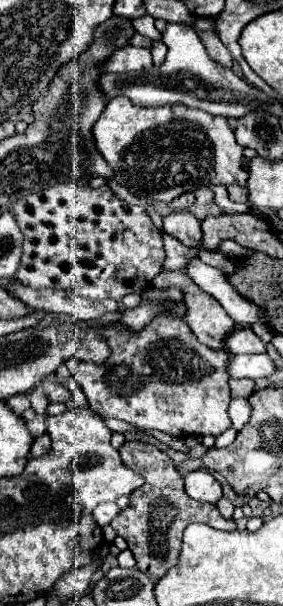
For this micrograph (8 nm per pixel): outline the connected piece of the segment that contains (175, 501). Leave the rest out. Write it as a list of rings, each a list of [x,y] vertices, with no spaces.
[[[128,441],[120,449],[120,457],[128,469],[144,477],[144,485],[130,493],[130,505],[122,509],[110,525],[128,543],[128,549],[136,559],[136,567],[142,573],[160,579],[160,575],[166,575],[166,571],[176,565],[182,545],[182,533],[190,523],[206,523],[214,529],[236,531],[236,523],[232,519],[224,519],[216,505],[200,503],[186,495],[176,465],[158,447],[142,441]]]

